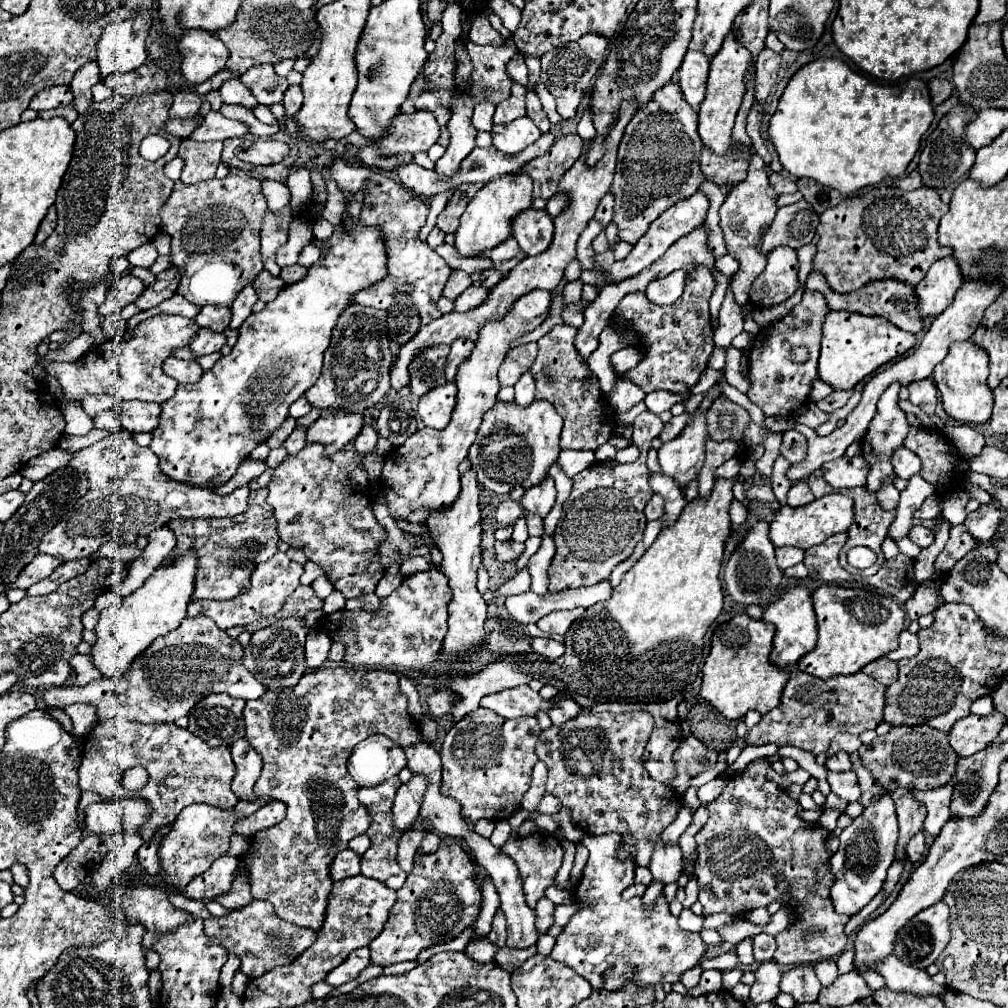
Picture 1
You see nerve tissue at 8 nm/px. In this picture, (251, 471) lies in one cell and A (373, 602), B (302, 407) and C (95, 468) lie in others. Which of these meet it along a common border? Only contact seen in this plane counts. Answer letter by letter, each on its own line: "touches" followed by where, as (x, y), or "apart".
A: apart
B: apart
C: touches (229, 492)

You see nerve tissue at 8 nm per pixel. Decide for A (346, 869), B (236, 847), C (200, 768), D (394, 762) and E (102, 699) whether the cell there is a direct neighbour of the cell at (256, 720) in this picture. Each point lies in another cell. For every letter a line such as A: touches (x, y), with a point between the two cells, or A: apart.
A: touches (332, 861)
B: touches (246, 849)
C: apart
D: touches (360, 742)
E: touches (256, 698)

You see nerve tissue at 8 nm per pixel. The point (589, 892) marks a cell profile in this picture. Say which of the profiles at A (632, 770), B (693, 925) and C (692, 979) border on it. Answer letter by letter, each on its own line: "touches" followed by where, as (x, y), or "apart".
A: touches (603, 834)
B: touches (684, 929)
C: touches (685, 970)

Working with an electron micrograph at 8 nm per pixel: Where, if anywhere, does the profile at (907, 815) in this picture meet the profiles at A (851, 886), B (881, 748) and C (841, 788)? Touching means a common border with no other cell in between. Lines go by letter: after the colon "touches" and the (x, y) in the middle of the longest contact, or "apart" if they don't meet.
A: touches (894, 806)
B: touches (902, 788)
C: apart

